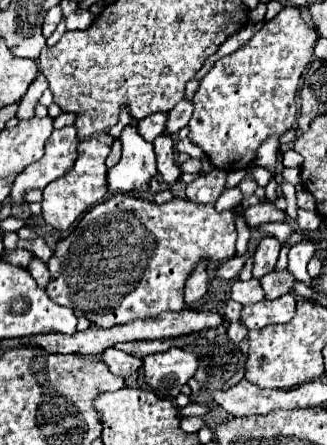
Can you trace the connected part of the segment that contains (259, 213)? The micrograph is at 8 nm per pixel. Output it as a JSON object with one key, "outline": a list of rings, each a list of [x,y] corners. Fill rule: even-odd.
{"outline":[[[259,203],[259,205],[245,209],[245,221],[251,227],[271,223],[271,221],[285,221],[285,217],[287,215],[281,209],[277,209],[273,203]]]}

